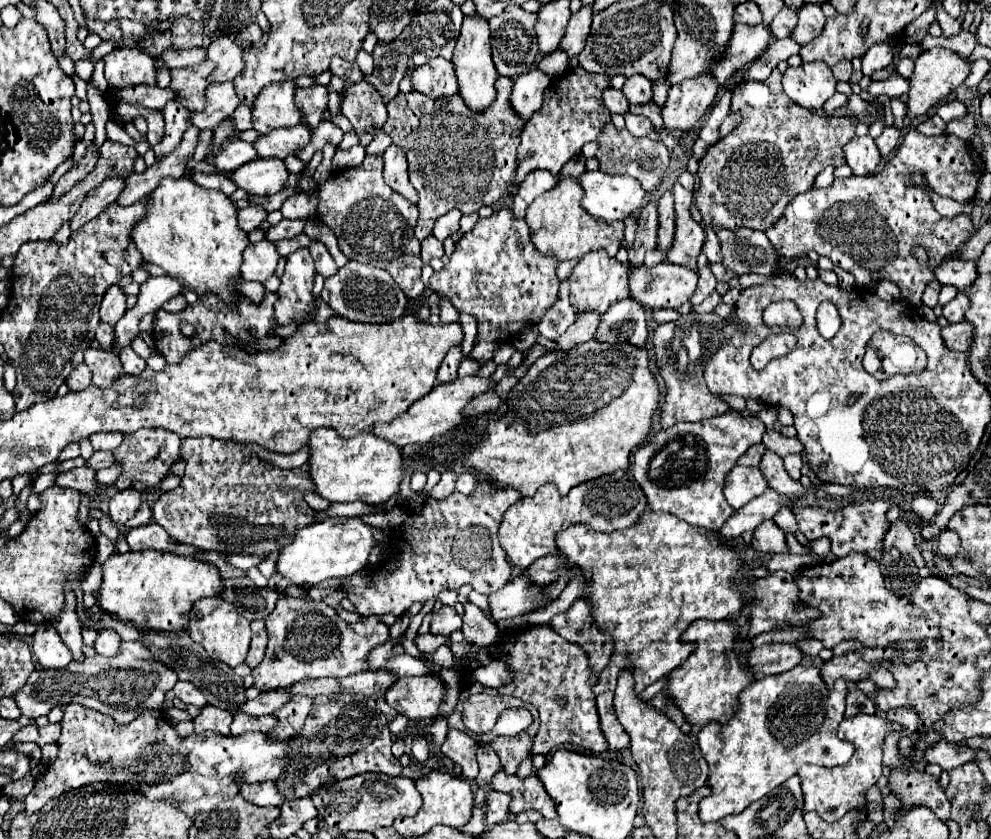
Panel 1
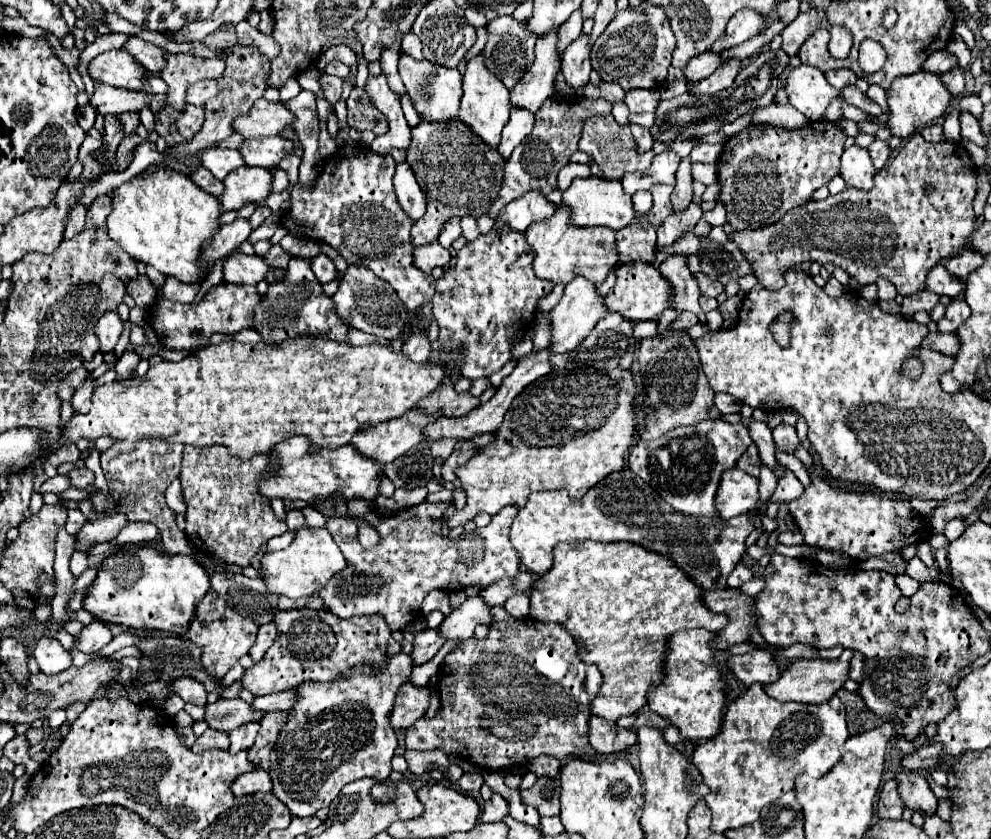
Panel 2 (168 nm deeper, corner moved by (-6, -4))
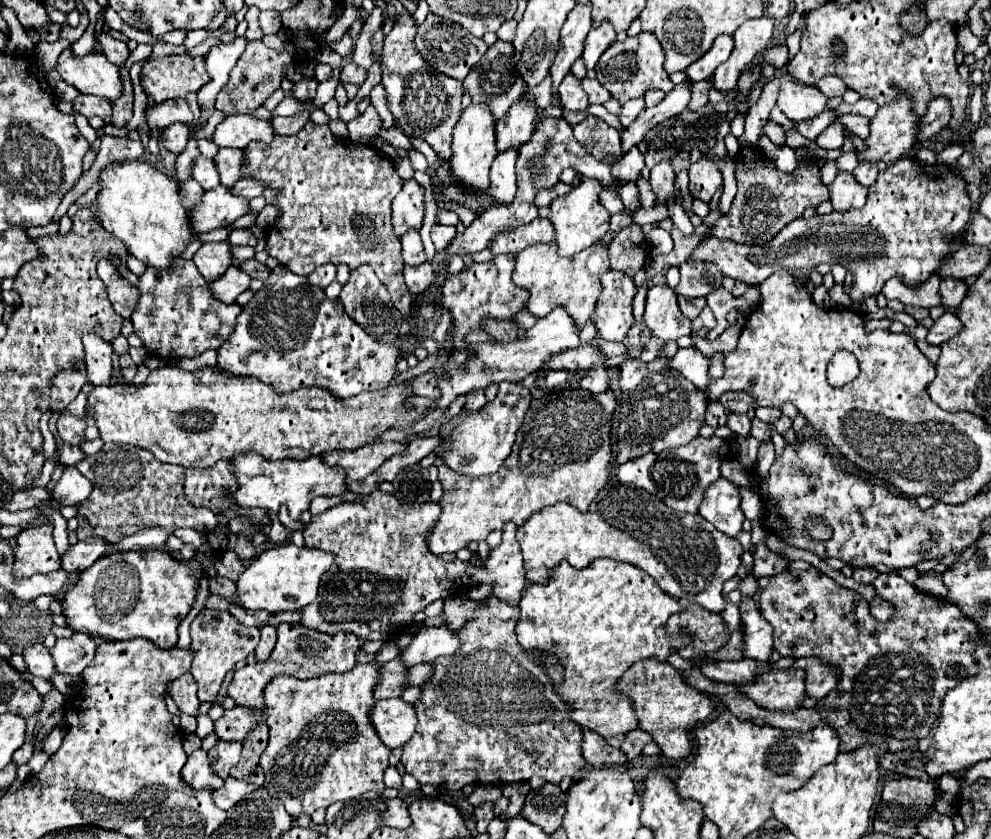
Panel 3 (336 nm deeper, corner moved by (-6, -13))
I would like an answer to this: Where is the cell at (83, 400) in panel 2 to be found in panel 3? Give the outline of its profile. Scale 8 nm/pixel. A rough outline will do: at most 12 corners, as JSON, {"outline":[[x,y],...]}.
{"outline":[[59,413],[57,431],[71,447],[85,441],[85,419]]}

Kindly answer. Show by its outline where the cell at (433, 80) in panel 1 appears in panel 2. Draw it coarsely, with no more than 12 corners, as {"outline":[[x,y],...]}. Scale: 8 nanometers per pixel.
{"outline":[[399,56],[399,76],[417,114],[451,122],[461,74]]}

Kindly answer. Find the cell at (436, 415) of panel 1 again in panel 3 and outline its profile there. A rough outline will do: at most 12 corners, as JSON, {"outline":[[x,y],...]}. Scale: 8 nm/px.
{"outline":[[381,443],[331,451],[321,457],[365,479],[407,443]]}

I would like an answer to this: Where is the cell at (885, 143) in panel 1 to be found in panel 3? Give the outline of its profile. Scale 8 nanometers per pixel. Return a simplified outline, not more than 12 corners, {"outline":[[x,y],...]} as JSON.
{"outline":[[863,161],[855,167],[859,183],[877,179],[877,163]]}

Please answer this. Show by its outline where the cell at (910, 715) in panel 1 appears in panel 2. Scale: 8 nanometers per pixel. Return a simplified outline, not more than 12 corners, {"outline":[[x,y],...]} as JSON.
{"outline":[[903,772],[899,794],[911,812],[933,816],[937,798],[919,772]]}

